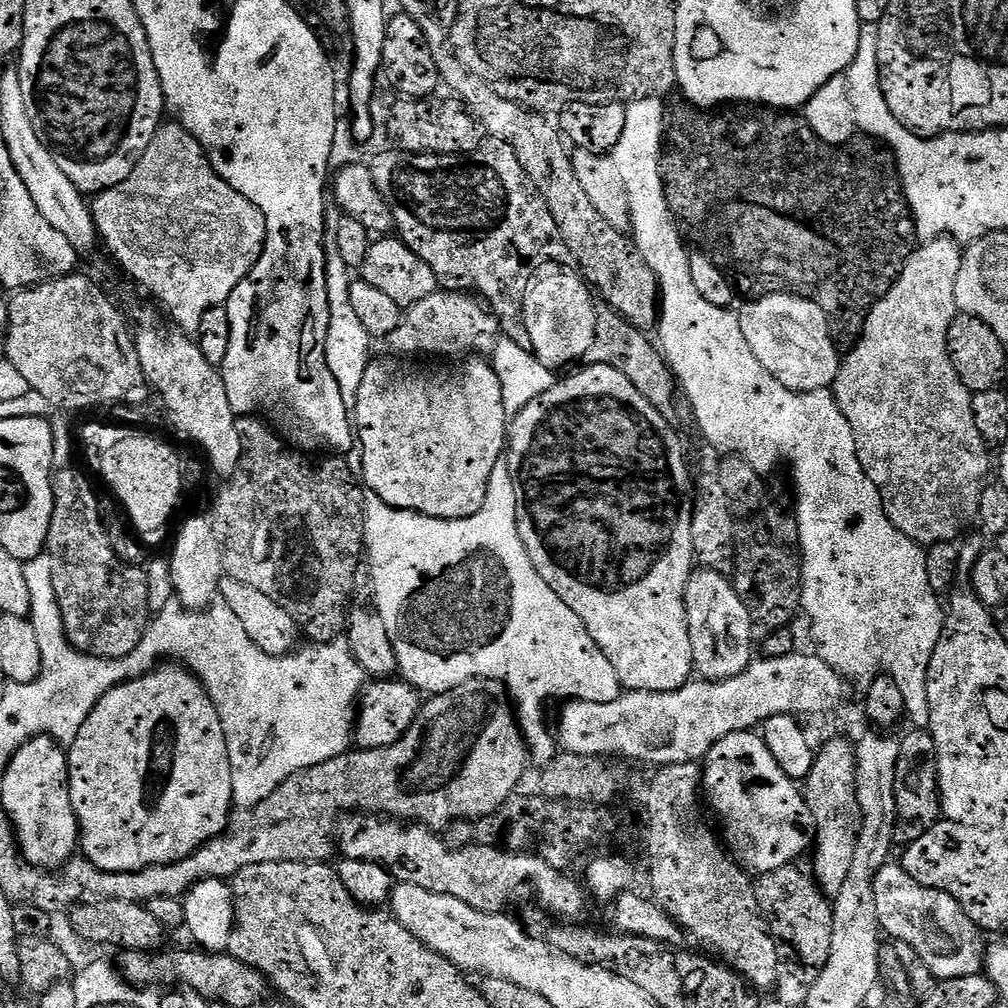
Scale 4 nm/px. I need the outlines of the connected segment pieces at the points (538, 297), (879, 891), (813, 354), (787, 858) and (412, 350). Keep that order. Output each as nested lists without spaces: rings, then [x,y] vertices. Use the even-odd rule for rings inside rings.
[[[544,266],[550,270],[560,270],[560,274],[542,274],[530,282],[530,294],[526,300],[527,325],[525,335],[530,340],[531,351],[553,370],[570,364],[578,358],[583,359],[593,346],[596,337],[597,307],[592,300],[593,293],[582,276],[574,277],[573,271],[560,266]]]
[[[895,862],[884,864],[878,870],[873,879],[873,890],[881,929],[887,935],[889,932],[893,936],[891,937],[893,941],[899,942],[901,945],[909,944],[920,955],[921,962],[933,972],[936,980],[966,978],[967,976],[978,976],[984,972],[986,940],[983,940],[985,937],[982,935],[982,929],[964,913],[960,903],[950,894],[918,883],[910,874],[906,874],[903,866],[899,863],[895,864]]]
[[[789,292],[752,298],[747,303],[738,312],[742,334],[750,350],[754,350],[754,358],[758,358],[782,386],[792,392],[813,392],[835,385],[842,356],[832,339],[828,316],[817,304]]]
[[[755,731],[735,732],[722,738],[722,742],[713,746],[702,761],[702,788],[706,793],[707,803],[709,800],[713,810],[724,819],[723,835],[731,855],[749,873],[759,874],[794,864],[813,847],[816,827],[810,806],[804,801],[797,781],[783,772],[767,749],[763,735]]]
[[[437,290],[430,298],[422,298],[422,302],[407,305],[401,315],[400,324],[386,337],[389,353],[400,358],[420,358],[416,356],[460,356],[465,354],[488,354],[496,345],[502,329],[500,324],[484,300],[469,294],[467,291]]]

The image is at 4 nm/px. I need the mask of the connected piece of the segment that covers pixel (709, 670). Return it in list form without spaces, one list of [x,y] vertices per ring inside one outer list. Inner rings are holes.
[[[709,568],[693,571],[686,586],[684,605],[686,606],[692,662],[695,671],[705,680],[729,680],[742,674],[742,670],[746,670],[754,659],[754,653],[752,653],[752,648],[754,652],[754,640],[752,644],[754,625],[742,598],[736,592],[735,583],[725,573],[715,572]]]

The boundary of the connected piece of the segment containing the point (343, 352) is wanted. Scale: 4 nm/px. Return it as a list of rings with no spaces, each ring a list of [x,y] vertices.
[[[334,200],[325,205],[324,210],[324,258],[326,268],[327,304],[330,310],[330,326],[327,328],[326,358],[330,372],[339,384],[339,389],[345,398],[354,398],[362,384],[362,377],[368,369],[372,354],[369,335],[362,322],[355,313],[354,305],[350,301],[350,286],[354,276],[352,269],[344,262],[338,247],[338,231],[340,229],[343,212],[340,205]]]

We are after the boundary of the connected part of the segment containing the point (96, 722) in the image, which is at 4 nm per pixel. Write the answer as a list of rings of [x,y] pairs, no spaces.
[[[168,662],[157,666],[136,680],[128,680],[118,684],[94,706],[93,712],[86,718],[85,725],[78,731],[78,736],[67,749],[68,753],[68,789],[70,802],[74,806],[76,821],[80,823],[79,847],[83,855],[94,866],[107,872],[133,872],[146,866],[173,864],[196,852],[206,842],[221,836],[228,825],[228,817],[233,811],[232,803],[232,771],[230,770],[230,754],[226,746],[226,734],[222,722],[218,718],[218,710],[195,672],[176,662]]]

